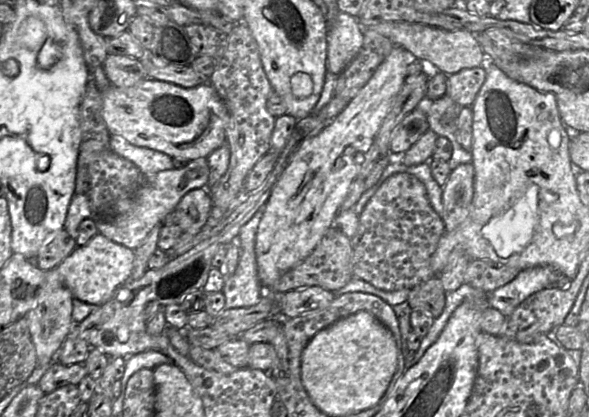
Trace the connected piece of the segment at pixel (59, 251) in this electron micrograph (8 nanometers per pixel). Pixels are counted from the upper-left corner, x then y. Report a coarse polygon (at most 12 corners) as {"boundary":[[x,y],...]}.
{"boundary":[[66,230],[43,245],[34,264],[50,271],[77,247]]}

